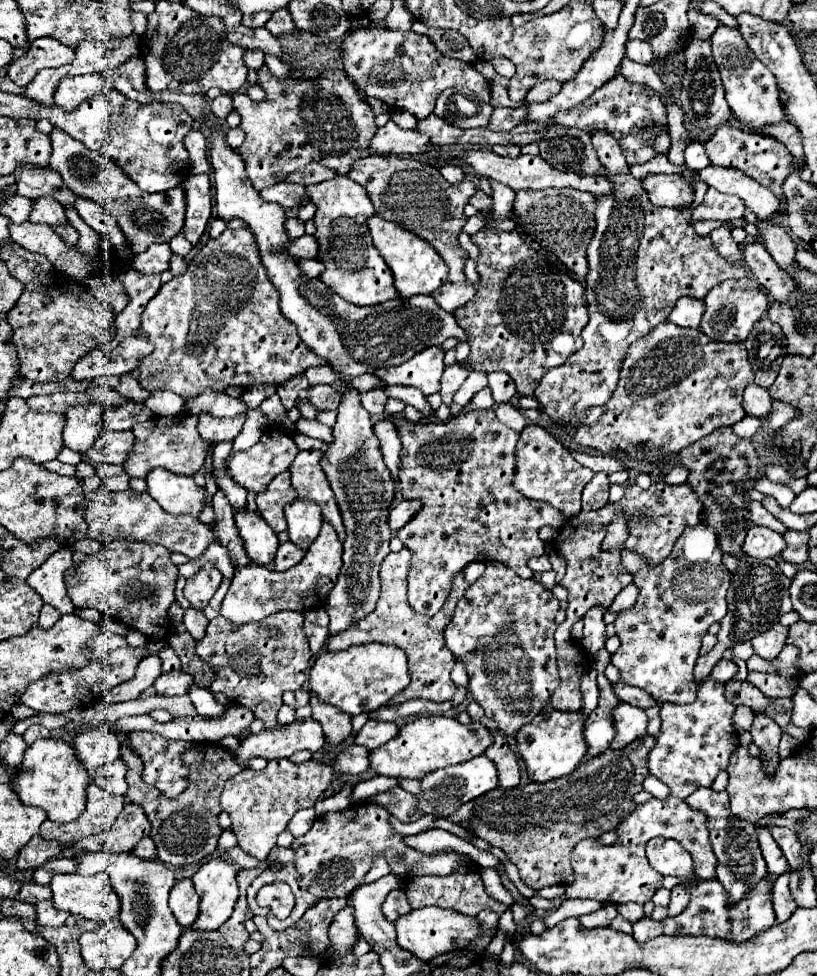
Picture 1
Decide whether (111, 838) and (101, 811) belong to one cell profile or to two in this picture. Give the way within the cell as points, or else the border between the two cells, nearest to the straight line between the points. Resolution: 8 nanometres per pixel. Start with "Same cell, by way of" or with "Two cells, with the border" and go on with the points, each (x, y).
Two cells, with the border (71, 849), (71, 846), (76, 841), (93, 834), (102, 833), (102, 831), (112, 827), (118, 815), (120, 815), (129, 802)

